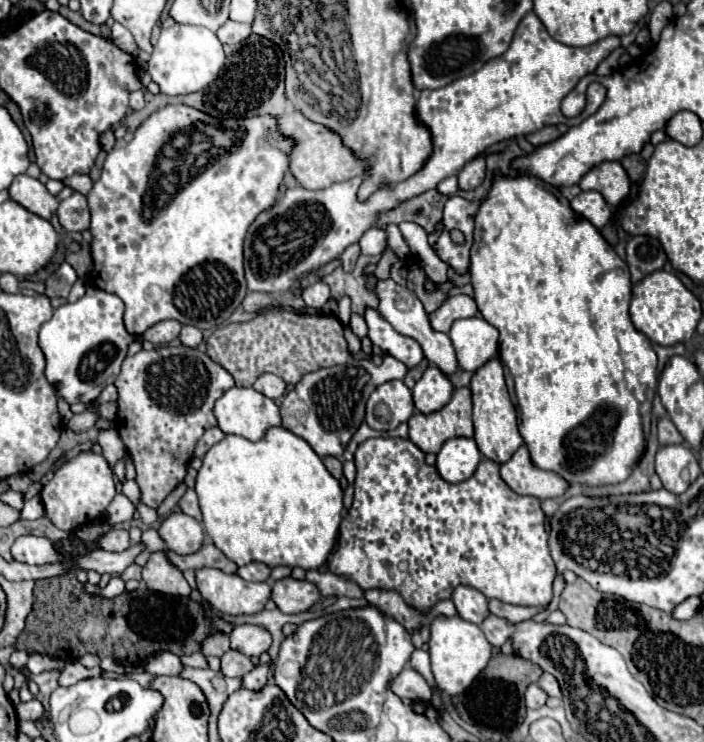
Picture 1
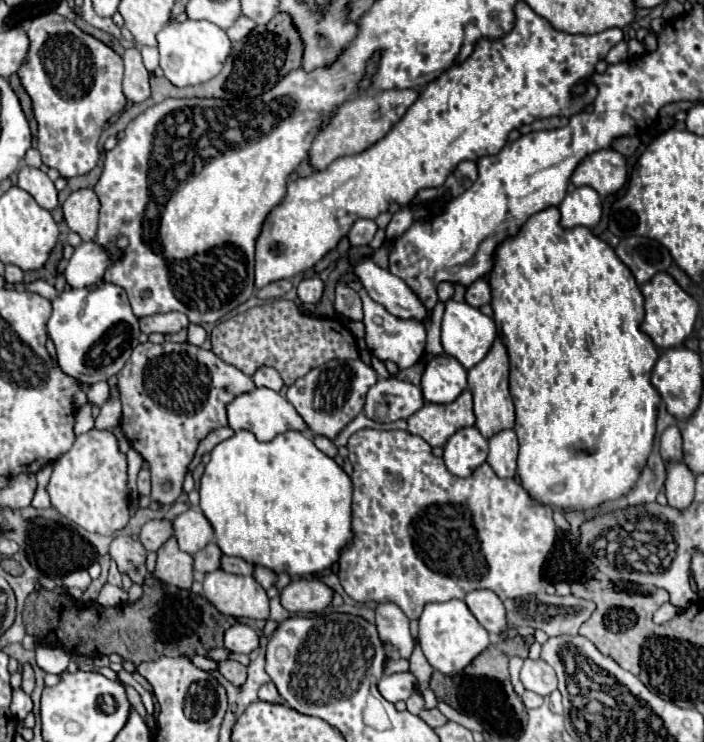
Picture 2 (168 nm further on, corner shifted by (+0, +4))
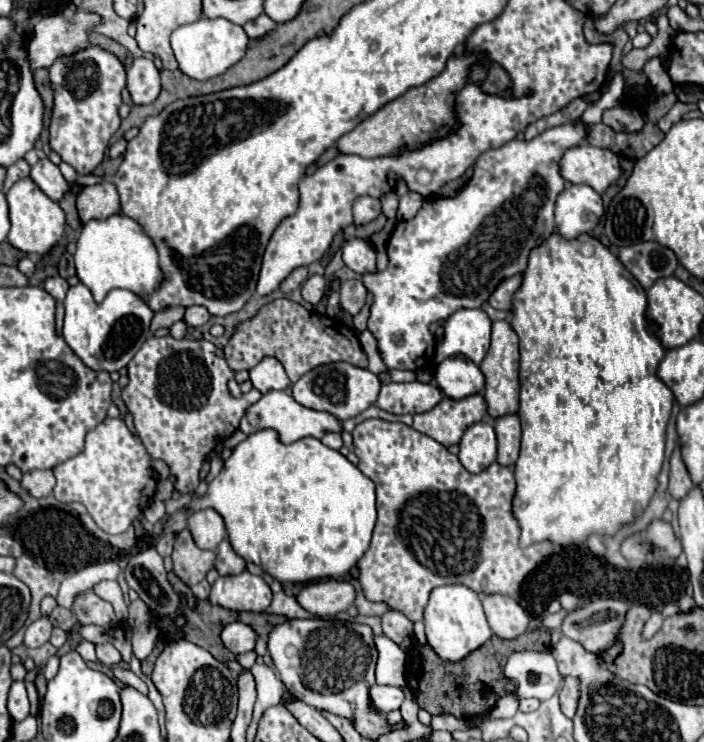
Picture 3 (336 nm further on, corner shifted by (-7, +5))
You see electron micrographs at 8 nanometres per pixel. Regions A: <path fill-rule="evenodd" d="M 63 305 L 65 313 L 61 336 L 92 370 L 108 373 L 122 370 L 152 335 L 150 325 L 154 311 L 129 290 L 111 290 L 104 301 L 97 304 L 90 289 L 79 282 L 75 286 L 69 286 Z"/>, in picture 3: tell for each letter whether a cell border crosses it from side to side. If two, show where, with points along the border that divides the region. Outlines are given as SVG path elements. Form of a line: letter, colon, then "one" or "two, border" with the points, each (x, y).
A: one

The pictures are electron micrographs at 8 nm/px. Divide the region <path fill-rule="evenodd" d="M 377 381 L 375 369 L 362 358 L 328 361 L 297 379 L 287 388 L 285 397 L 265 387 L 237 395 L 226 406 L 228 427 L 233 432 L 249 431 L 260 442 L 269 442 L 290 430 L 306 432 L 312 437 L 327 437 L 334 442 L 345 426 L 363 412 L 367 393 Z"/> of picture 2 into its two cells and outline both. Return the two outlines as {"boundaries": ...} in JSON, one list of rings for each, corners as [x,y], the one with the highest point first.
{"boundaries":[[[[362,358],[332,360],[297,379],[287,388],[285,397],[307,425],[309,435],[327,437],[334,442],[345,426],[363,412],[367,393],[377,381],[375,369]]],[[[265,387],[252,389],[246,393],[241,393],[234,397],[226,406],[226,416],[228,427],[236,431],[249,431],[260,442],[269,442],[275,438],[276,435],[284,433],[285,431],[295,430],[308,433],[308,428],[297,410],[286,397],[279,392],[272,391]]]]}

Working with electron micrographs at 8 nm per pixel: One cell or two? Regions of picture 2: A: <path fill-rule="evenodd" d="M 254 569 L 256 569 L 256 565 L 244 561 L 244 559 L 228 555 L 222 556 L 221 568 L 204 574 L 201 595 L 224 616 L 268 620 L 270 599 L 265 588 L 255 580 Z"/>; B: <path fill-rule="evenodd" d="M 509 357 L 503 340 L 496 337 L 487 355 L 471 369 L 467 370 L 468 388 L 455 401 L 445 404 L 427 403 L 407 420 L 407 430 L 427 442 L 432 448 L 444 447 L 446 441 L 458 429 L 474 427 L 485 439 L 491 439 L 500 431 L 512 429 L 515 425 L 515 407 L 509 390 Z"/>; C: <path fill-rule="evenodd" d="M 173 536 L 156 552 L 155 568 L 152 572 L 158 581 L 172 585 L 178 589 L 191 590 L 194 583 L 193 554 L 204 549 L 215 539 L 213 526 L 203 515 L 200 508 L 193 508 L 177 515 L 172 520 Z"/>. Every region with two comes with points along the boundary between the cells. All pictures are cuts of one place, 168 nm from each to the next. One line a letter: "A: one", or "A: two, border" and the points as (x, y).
A: two, border (220, 568), (228, 572), (251, 574), (253, 576)
B: two, border (468, 388), (471, 393), (475, 425)
C: two, border (174, 535), (177, 545), (191, 556)

